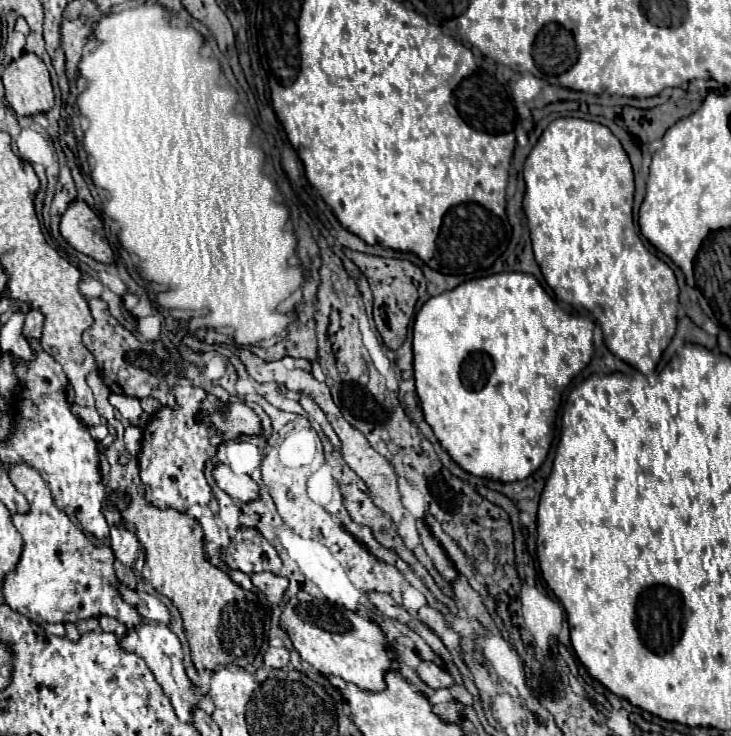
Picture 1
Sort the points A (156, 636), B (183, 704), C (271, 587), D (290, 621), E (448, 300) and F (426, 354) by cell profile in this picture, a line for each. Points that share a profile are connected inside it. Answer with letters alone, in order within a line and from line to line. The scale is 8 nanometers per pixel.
A B
C
D
E F

